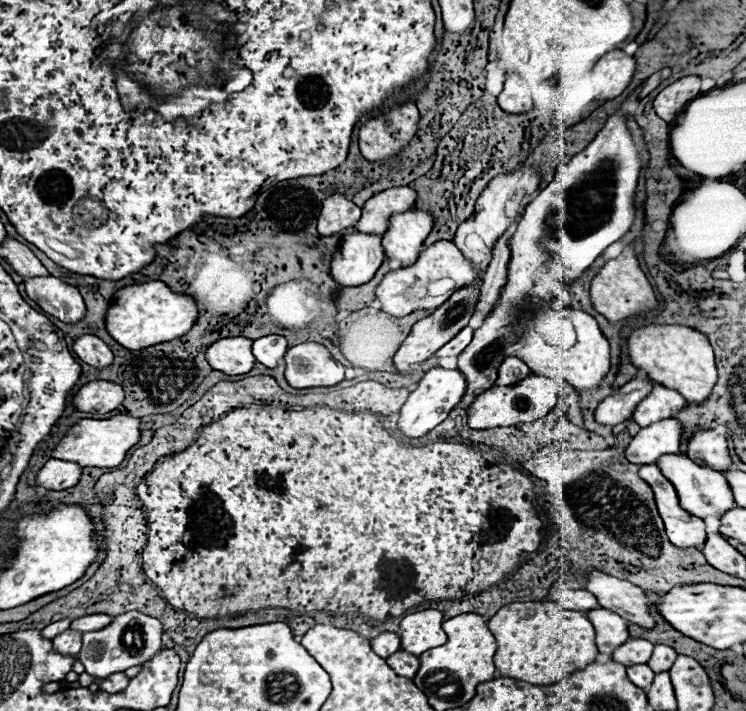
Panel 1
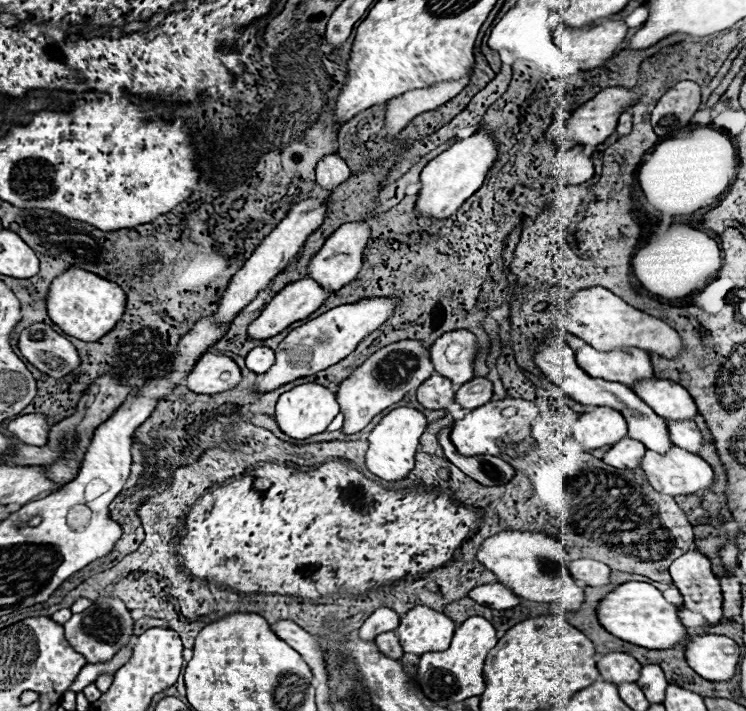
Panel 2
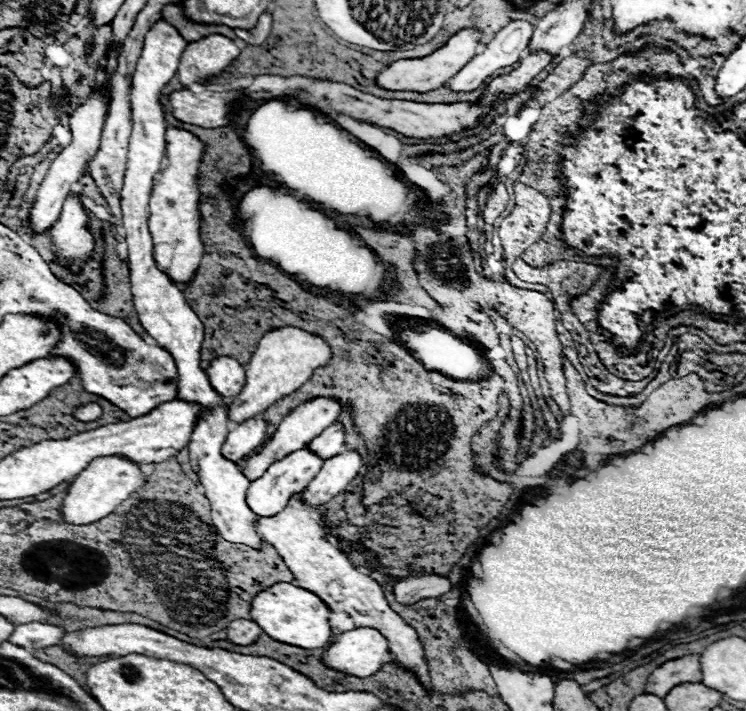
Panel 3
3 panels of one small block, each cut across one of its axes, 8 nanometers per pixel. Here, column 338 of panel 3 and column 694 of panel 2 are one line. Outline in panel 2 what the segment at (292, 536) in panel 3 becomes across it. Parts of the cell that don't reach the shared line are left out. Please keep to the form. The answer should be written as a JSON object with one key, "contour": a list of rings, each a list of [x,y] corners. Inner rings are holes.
{"contour":[[[688,550],[670,566],[674,586],[684,596],[684,608],[700,612],[708,626],[722,620],[722,592],[718,578],[710,570],[710,560],[698,550]]]}

